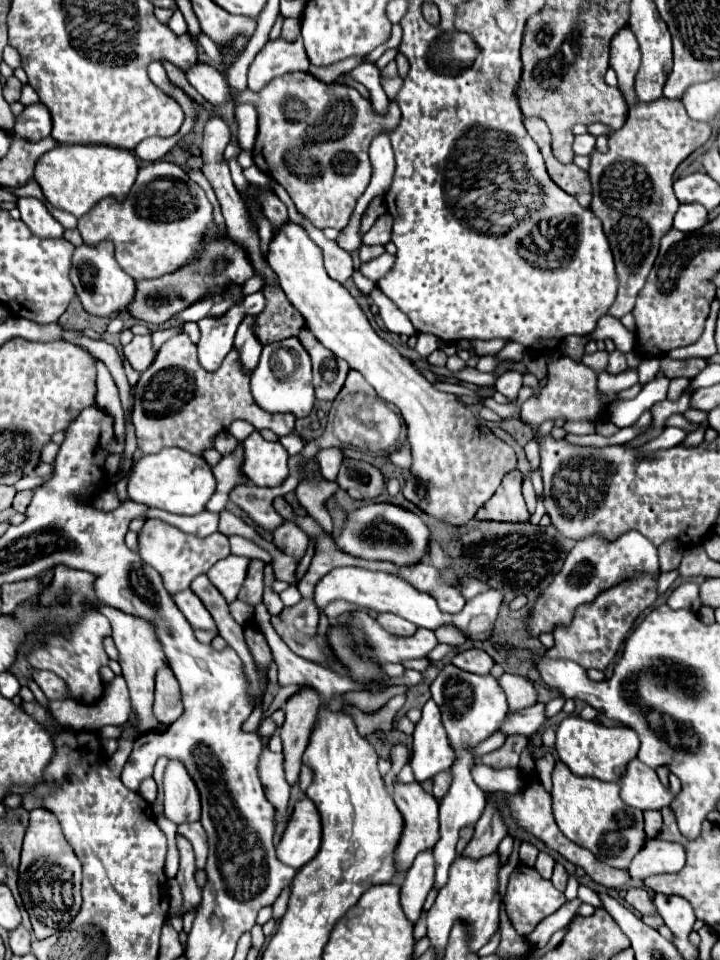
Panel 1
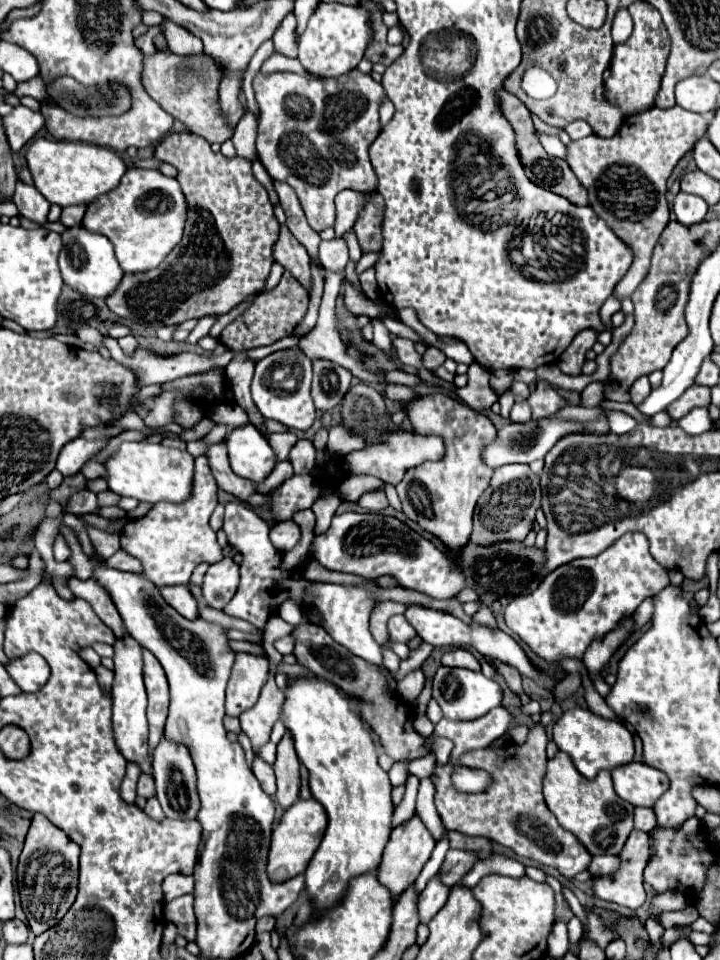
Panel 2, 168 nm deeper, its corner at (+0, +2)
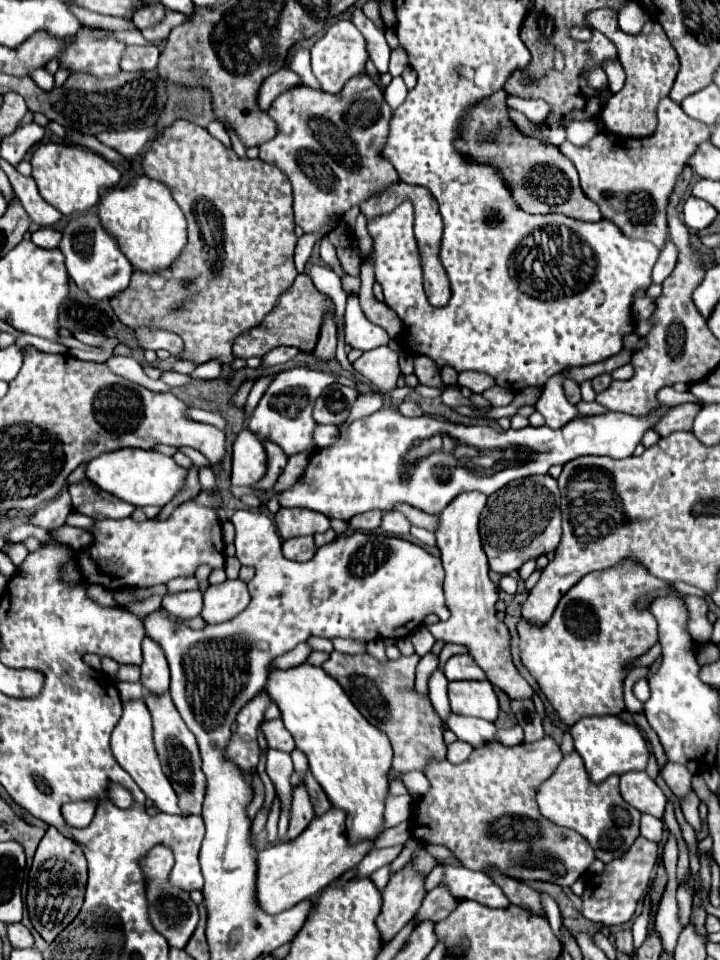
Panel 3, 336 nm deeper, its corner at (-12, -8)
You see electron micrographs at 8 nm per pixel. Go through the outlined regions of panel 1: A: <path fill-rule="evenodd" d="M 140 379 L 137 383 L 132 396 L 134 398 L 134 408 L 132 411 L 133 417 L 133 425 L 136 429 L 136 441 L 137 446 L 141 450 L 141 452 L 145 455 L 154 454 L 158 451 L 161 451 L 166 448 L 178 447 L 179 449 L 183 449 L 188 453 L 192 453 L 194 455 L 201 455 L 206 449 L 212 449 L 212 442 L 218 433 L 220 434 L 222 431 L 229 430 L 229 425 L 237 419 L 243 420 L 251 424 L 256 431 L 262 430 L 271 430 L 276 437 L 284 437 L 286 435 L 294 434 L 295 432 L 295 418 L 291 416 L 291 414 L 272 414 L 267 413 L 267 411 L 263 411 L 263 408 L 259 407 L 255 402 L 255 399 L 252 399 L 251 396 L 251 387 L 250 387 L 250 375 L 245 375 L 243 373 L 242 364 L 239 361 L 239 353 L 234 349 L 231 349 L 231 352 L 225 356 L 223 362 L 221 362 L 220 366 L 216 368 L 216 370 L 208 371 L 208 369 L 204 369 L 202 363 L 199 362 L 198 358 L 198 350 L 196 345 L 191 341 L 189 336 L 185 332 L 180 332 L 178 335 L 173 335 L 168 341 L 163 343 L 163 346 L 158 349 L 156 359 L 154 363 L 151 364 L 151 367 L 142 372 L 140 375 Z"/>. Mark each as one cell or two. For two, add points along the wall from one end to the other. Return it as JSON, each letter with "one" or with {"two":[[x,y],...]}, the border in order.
{"A":"one"}

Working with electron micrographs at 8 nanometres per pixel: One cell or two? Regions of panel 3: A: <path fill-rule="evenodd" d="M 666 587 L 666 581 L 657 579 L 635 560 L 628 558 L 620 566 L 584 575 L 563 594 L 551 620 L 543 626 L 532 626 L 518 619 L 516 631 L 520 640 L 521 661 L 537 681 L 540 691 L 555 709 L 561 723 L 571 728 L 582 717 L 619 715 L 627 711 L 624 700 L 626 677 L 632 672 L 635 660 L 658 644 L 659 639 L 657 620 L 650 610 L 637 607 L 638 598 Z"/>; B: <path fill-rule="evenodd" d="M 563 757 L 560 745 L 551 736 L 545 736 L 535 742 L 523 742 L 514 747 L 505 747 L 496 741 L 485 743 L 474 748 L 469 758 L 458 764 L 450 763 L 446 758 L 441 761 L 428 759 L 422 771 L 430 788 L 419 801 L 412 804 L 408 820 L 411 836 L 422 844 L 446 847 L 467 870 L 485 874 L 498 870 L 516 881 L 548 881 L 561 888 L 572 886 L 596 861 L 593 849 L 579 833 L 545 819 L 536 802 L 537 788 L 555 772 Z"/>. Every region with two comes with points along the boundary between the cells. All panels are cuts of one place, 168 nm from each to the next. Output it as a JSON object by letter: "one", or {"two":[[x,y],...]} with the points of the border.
{"A":"one","B":"one"}

